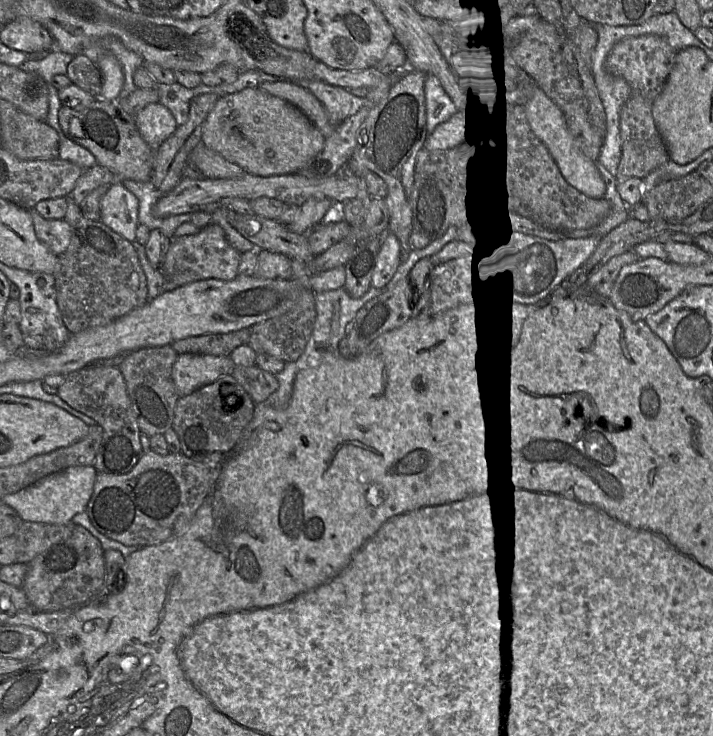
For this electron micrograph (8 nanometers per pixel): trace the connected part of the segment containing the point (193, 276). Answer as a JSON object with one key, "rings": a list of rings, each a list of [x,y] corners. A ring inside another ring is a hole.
{"rings":[[[210,224],[197,234],[171,238],[161,272],[166,283],[175,288],[206,279],[233,280],[239,274],[241,255],[229,244],[224,230],[219,225]]]}

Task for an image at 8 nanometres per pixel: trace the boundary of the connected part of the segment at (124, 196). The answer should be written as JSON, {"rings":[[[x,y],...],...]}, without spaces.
{"rings":[[[123,181],[111,185],[100,202],[101,221],[116,233],[122,235],[127,240],[136,241],[136,229],[139,223],[139,201],[137,197],[129,191]]]}

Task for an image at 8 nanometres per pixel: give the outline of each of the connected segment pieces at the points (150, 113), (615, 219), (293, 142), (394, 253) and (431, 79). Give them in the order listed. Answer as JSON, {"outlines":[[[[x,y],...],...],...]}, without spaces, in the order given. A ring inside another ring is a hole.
{"outlines":[[[[160,102],[145,106],[134,121],[142,138],[153,148],[166,141],[178,128],[173,114]]],[[[598,159],[595,161],[595,164],[606,186],[605,195],[600,199],[608,201],[611,208],[608,216],[594,228],[594,234],[605,236],[630,217],[630,209],[616,190],[616,178],[611,175]]],[[[258,87],[245,88],[219,98],[204,122],[201,141],[209,149],[240,166],[245,173],[264,177],[297,174],[323,150],[325,143],[318,129],[298,108]]],[[[386,231],[371,278],[371,287],[384,288],[403,262],[405,253],[397,237]]],[[[427,75],[424,83],[424,93],[426,128],[429,135],[439,124],[450,118],[451,102],[439,79],[434,75]]]]}

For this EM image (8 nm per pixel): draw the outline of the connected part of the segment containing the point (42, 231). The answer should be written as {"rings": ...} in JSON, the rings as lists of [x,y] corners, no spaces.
{"rings":[[[35,208],[29,209],[37,238],[51,252],[61,256],[69,247],[72,230],[65,219],[49,220],[41,216]]]}

